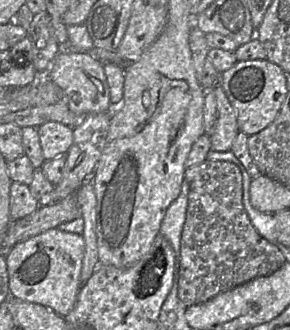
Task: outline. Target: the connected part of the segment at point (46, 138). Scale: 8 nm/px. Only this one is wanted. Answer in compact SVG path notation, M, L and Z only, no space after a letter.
M56 121L43 123L37 131L45 160L64 156L73 143L73 127Z

